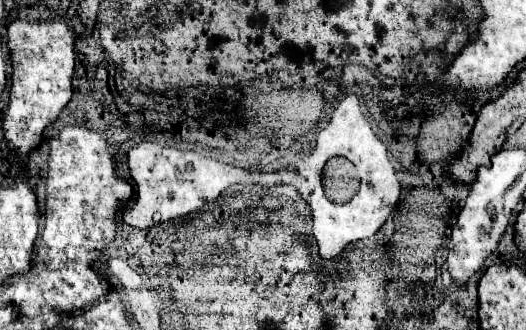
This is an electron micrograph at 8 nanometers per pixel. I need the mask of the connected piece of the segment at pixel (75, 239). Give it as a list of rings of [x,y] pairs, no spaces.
[[[67,125],[59,129],[57,137],[49,137],[45,229],[31,265],[49,267],[55,279],[63,279],[63,285],[55,287],[59,309],[73,311],[85,307],[109,291],[109,283],[95,275],[91,263],[113,241],[115,213],[129,201],[131,193],[131,183],[117,175],[115,157],[99,133],[83,125]]]

